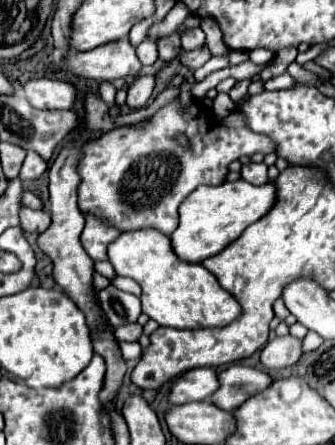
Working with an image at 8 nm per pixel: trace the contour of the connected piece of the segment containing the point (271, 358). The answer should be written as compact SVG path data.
M276 336L272 342L268 342L260 354L260 362L266 370L280 370L294 366L300 362L304 350L302 340L294 336Z

